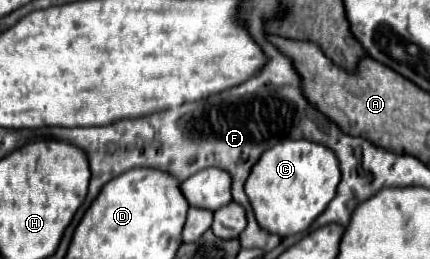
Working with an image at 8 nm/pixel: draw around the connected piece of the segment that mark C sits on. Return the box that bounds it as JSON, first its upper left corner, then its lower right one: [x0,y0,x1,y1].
[244,140,340,238]

